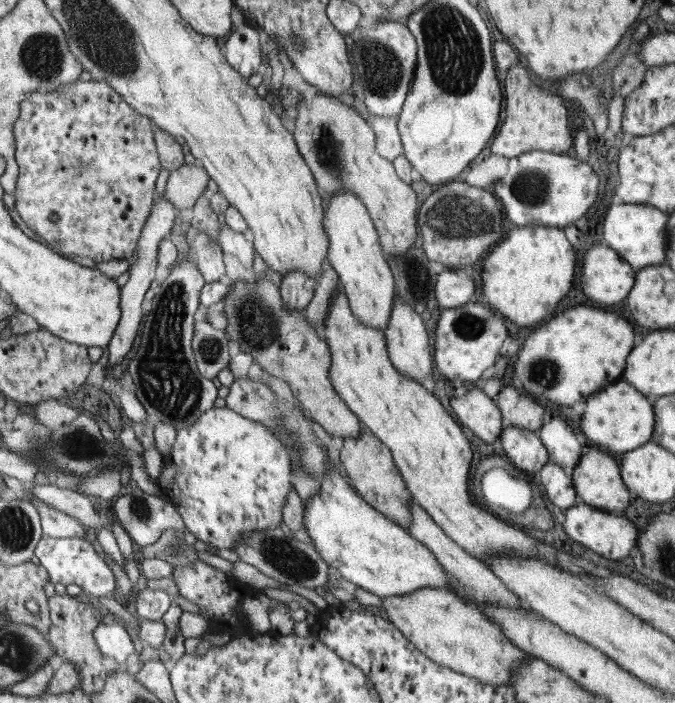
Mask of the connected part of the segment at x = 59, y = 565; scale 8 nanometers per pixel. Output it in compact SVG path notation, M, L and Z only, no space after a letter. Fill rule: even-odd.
M42 536L35 549L35 561L49 572L54 584L78 584L92 599L111 596L116 588L115 576L106 561L96 553L94 546L79 537Z

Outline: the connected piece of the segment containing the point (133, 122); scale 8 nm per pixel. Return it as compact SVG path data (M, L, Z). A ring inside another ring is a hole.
M74 81L69 82L61 88L52 92L31 92L21 103L21 116L16 119L12 134L17 141L15 153L16 166L19 169L16 190L13 196L16 200L16 210L20 218L26 222L26 226L35 231L39 242L49 244L52 250L59 255L74 254L74 256L84 256L97 262L108 262L109 260L128 260L137 248L139 248L139 238L143 234L145 224L151 216L152 200L154 200L154 186L160 174L160 163L158 162L159 152L156 152L155 128L156 122L152 118L140 114L135 107L128 103L115 87L110 86L106 81Z

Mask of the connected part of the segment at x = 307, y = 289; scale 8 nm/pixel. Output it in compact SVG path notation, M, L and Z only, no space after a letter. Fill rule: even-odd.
M288 272L280 287L284 306L290 310L306 309L313 299L316 285L316 280L304 272Z

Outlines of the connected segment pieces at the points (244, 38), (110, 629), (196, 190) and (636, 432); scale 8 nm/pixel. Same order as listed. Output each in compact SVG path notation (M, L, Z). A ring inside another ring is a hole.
M248 24L236 28L224 42L224 54L227 62L241 75L250 77L262 66L263 35Z
M101 622L94 631L94 636L95 641L100 644L102 654L116 658L122 666L126 664L128 654L134 654L134 644L128 636L128 631L120 623L108 625Z
M200 162L195 165L184 164L182 167L169 171L165 187L167 198L179 211L183 208L194 208L200 195L207 190L209 176Z
M616 382L612 386L600 389L600 394L592 394L588 398L586 412L582 416L582 432L586 438L604 446L612 452L628 452L651 440L655 425L655 414L652 412L653 402L642 391L636 390L626 382Z

